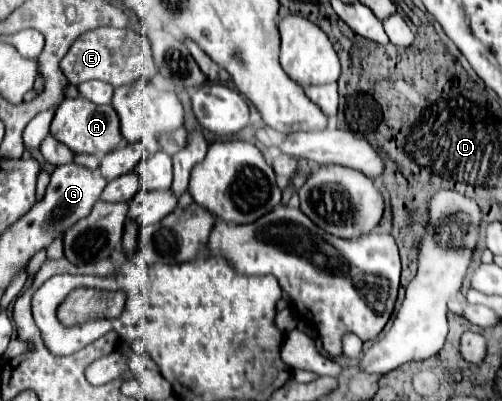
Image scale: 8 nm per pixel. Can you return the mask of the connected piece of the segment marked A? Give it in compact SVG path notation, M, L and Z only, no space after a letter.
M80 96L66 98L64 102L60 102L60 106L56 108L54 120L52 120L50 134L56 140L60 140L62 144L66 144L76 154L84 152L84 154L94 154L98 158L102 158L104 154L112 152L114 148L118 148L122 144L120 120L118 120L118 114L114 112L114 108L112 106L96 106Z

